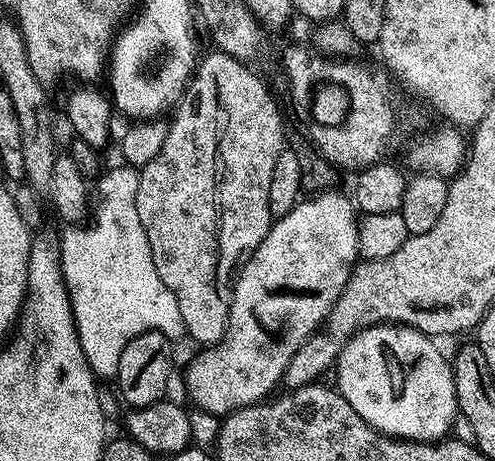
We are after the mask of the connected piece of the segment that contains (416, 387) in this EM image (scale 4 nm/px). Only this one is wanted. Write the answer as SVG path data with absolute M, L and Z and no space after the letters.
M378 323L364 327L347 341L335 364L337 371L336 390L376 431L392 435L394 439L410 441L436 441L450 434L453 418L458 418L457 386L453 380L450 360L436 347L434 340L413 327Z

